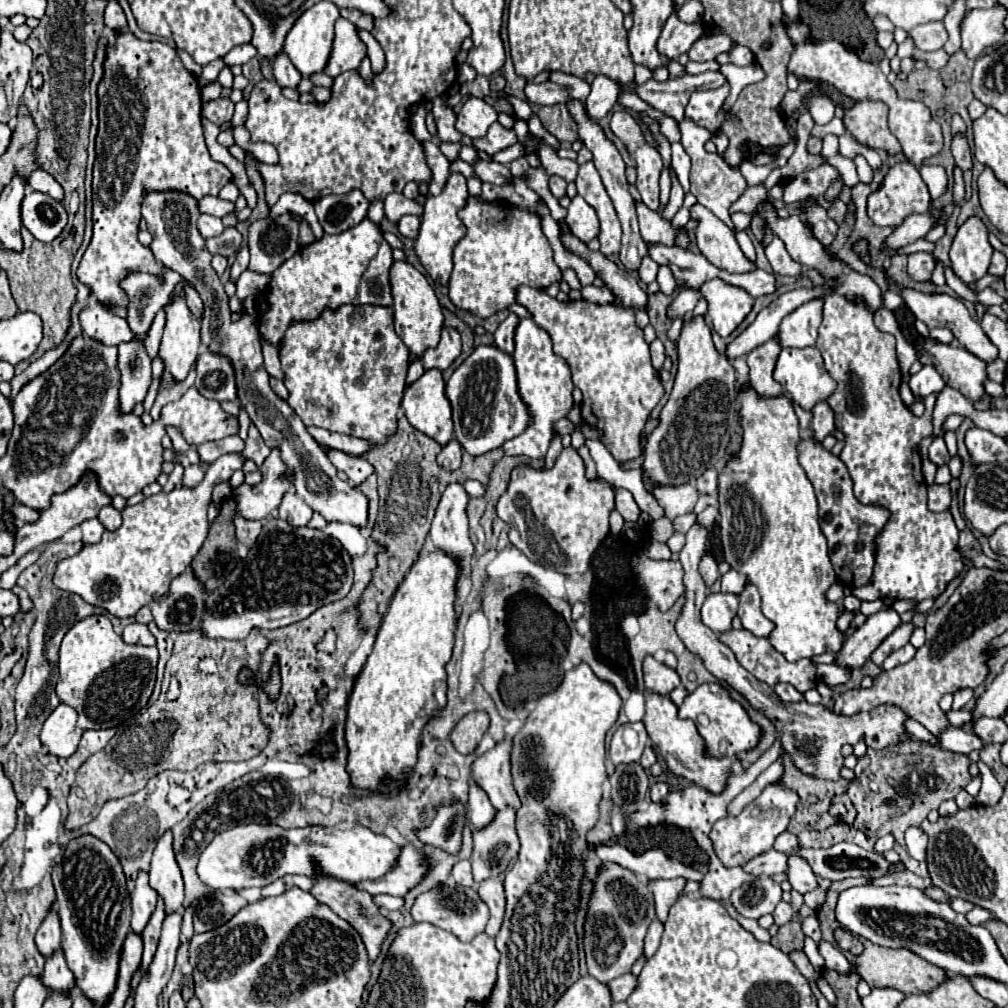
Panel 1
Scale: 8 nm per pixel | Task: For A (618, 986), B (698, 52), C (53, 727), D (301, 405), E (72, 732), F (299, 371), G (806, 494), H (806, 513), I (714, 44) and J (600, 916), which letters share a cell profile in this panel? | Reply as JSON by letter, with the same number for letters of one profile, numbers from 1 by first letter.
{"A":1,"B":2,"C":3,"D":4,"E":3,"F":4,"G":5,"H":5,"I":2,"J":6}

